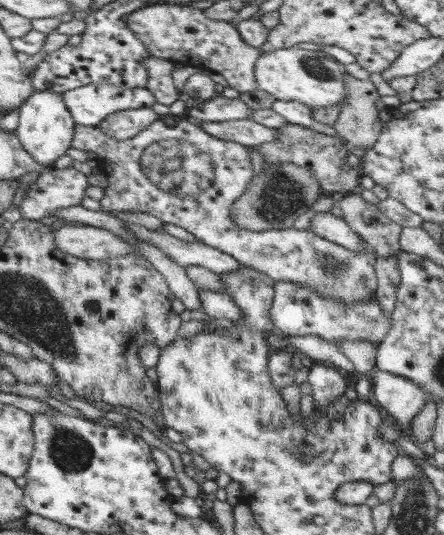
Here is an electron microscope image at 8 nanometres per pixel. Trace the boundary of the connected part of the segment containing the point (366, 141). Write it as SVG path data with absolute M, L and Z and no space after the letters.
M346 72L343 77L347 96L340 106L339 118L332 128L350 147L367 151L374 146L382 129L379 112L375 108L379 94L370 79L358 81Z

